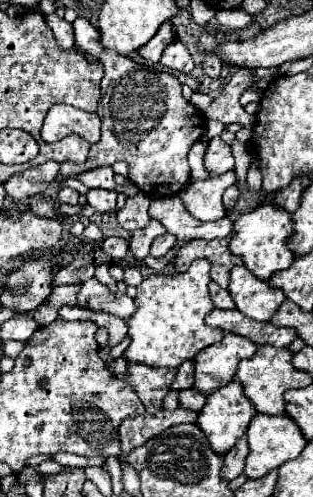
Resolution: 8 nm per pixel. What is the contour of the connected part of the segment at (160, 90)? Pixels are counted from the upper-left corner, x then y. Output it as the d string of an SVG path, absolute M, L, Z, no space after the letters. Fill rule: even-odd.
M77 17L73 21L73 39L75 47L97 57L99 63L105 67L105 77L101 79L101 99L97 107L97 115L101 117L101 141L91 145L89 157L85 163L61 163L61 175L63 177L75 177L79 173L85 173L89 169L99 169L113 165L117 161L127 161L129 163L129 179L149 197L165 197L165 195L175 195L189 183L189 165L187 165L187 153L191 145L201 139L205 133L205 117L199 109L195 109L189 101L183 99L181 95L181 83L177 81L175 75L165 73L165 71L155 71L145 65L139 65L131 61L129 57L117 57L117 53L101 53L101 47L97 45L97 29L85 19Z

